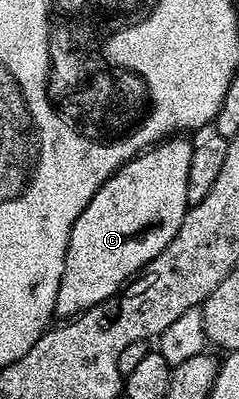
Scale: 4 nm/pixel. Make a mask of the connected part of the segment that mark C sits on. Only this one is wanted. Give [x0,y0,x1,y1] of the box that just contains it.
[55,135,191,318]

